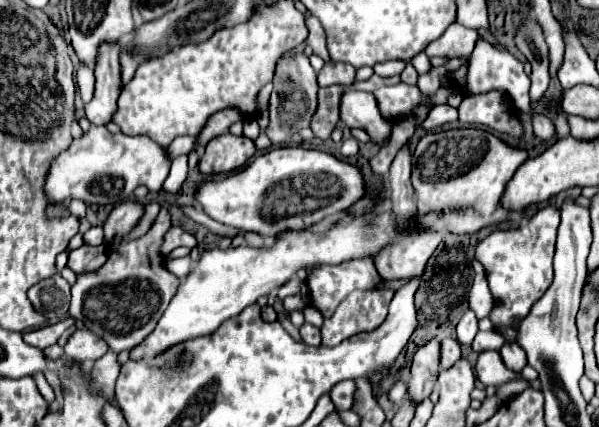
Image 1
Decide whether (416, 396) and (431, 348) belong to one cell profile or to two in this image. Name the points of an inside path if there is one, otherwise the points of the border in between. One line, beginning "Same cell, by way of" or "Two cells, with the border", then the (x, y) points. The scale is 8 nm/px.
Same cell, by way of (420, 372)

